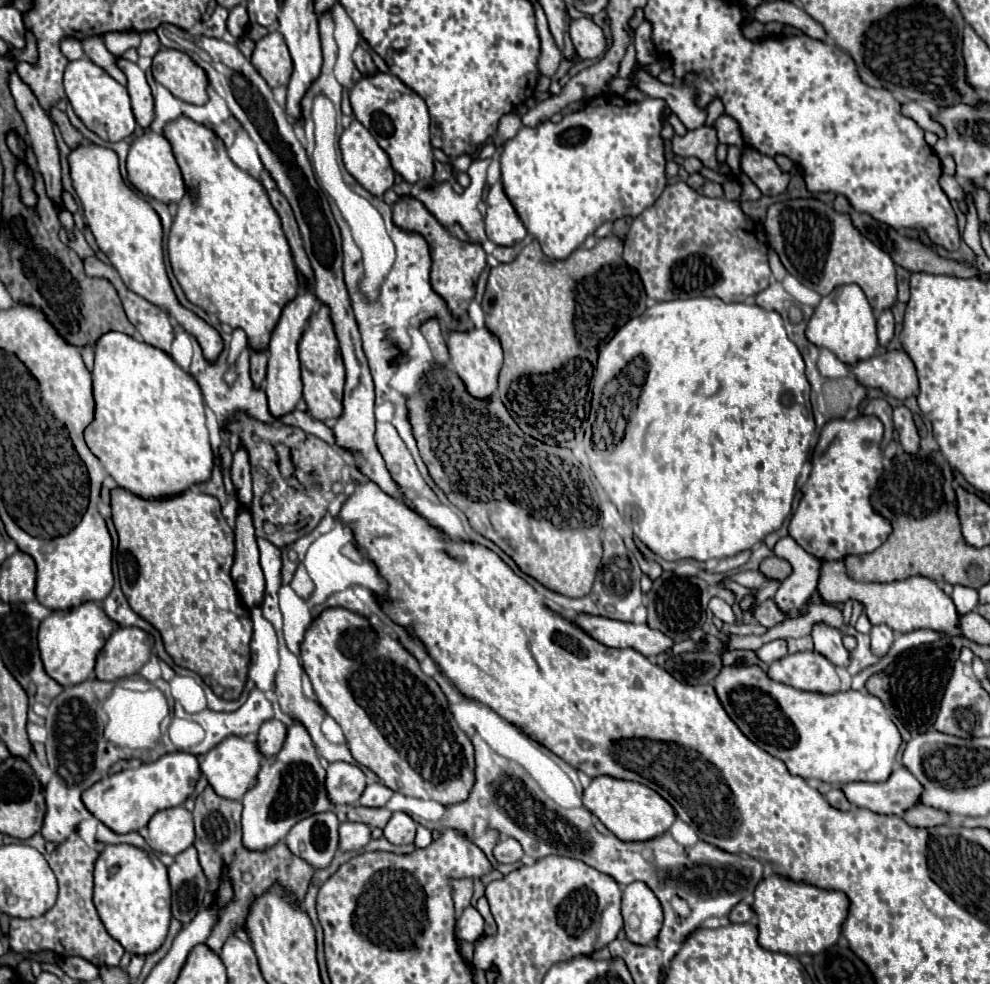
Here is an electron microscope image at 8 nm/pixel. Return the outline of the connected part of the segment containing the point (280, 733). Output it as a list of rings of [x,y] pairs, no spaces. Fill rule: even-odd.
[[[268,719],[260,731],[258,731],[258,749],[270,757],[270,755],[276,755],[282,745],[284,745],[284,739],[286,739],[286,723],[278,721],[278,719]]]

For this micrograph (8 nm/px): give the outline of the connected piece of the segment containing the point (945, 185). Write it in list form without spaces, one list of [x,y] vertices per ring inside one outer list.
[[[940,175],[940,187],[952,201],[964,199],[964,191],[962,191],[962,187],[958,185],[958,181],[952,175]]]

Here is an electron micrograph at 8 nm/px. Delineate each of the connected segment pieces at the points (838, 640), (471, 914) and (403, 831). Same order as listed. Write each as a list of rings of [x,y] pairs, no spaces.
[[[814,623],[810,635],[814,641],[814,651],[822,653],[834,665],[840,665],[840,667],[848,665],[848,651],[842,645],[844,633],[840,629],[830,627],[826,623]]]
[[[466,907],[462,917],[456,923],[456,937],[474,943],[484,933],[484,917],[478,913],[476,907]]]
[[[394,813],[388,821],[388,825],[384,827],[384,837],[392,843],[392,845],[408,845],[414,843],[414,835],[416,835],[416,821],[406,815],[406,813]]]

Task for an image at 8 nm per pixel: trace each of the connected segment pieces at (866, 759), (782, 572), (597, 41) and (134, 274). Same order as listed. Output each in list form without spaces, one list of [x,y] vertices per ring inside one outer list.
[[[758,665],[722,667],[714,687],[726,713],[740,727],[740,731],[772,757],[782,759],[792,775],[804,779],[812,777],[818,781],[826,781],[830,785],[844,785],[852,781],[884,781],[892,773],[894,757],[898,753],[902,737],[898,727],[886,713],[884,703],[870,693],[854,689],[840,691],[834,695],[806,693],[772,681]]]
[[[772,555],[772,557],[766,557],[766,559],[762,561],[760,571],[762,571],[768,579],[780,579],[780,581],[784,581],[784,579],[790,575],[792,567],[790,567],[790,563],[788,563],[786,559]]]
[[[588,17],[570,23],[570,37],[580,59],[596,59],[606,49],[606,37],[602,29]]]
[[[98,145],[76,147],[70,153],[70,175],[74,181],[74,189],[82,201],[86,223],[90,225],[96,243],[100,251],[110,259],[112,267],[120,273],[126,287],[174,317],[180,327],[184,327],[190,335],[198,339],[204,359],[214,363],[224,349],[224,341],[212,325],[208,325],[194,311],[178,303],[164,267],[160,217],[146,199],[142,199],[124,183],[118,169],[118,155],[112,149]]]

